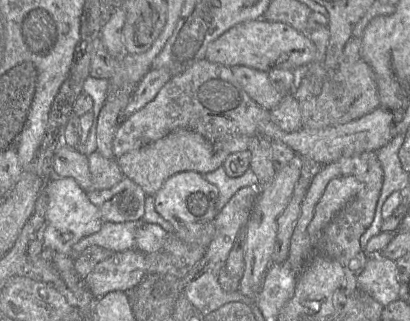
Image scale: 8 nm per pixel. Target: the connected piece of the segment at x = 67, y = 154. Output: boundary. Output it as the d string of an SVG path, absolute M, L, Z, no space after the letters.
M61 145L53 160L53 174L57 177L73 178L85 191L93 191L88 156L76 148Z

